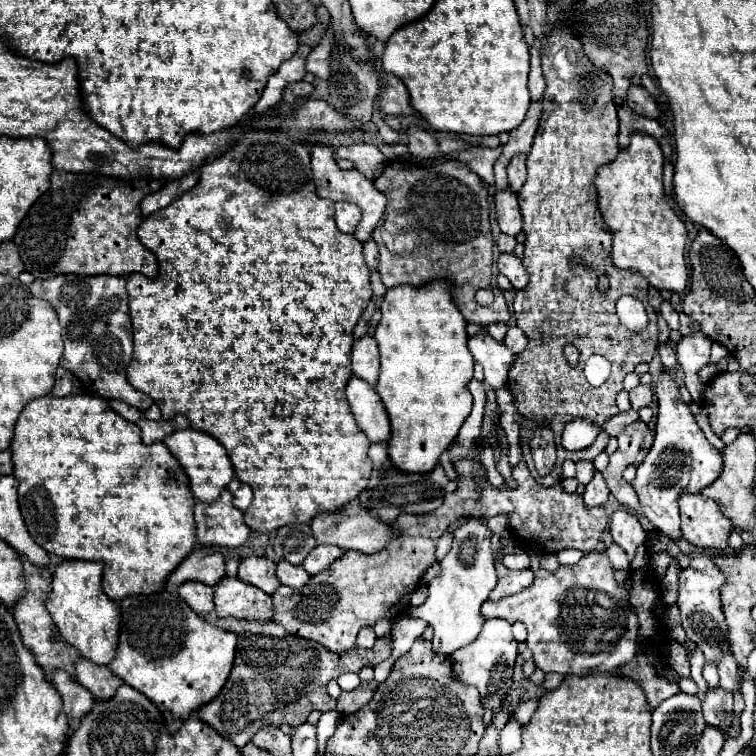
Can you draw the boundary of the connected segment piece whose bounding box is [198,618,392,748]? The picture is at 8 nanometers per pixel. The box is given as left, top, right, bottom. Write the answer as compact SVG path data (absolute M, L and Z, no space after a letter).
M218 618L216 626L222 630L230 630L238 636L236 658L220 694L212 702L204 704L198 712L200 720L210 724L224 738L232 740L238 748L244 748L250 738L266 724L298 726L306 722L312 710L334 710L336 700L326 692L328 682L346 672L360 672L364 666L376 666L392 652L390 638L378 638L374 648L370 650L356 646L344 654L330 652L328 648L318 644L316 668L316 642L300 640L298 636L288 634L282 626L274 622L258 624L238 618Z

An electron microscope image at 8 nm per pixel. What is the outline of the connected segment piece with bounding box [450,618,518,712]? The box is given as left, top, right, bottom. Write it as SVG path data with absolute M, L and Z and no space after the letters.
M500 618L486 620L478 638L472 644L468 644L466 648L460 648L450 656L452 658L452 676L454 676L454 680L460 680L462 684L476 686L480 692L482 708L496 712L502 708L508 688L512 686L514 660L518 654L516 648L518 648L518 642L514 640L514 636L510 632L510 622L500 620Z

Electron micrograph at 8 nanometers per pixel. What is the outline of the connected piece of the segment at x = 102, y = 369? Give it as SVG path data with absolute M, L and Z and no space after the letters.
M50 276L48 280L34 280L30 292L36 298L48 300L60 318L62 324L62 340L64 340L64 354L60 366L70 370L80 378L86 392L100 394L108 400L120 400L126 402L138 410L148 410L152 406L152 398L148 394L142 394L140 390L132 388L132 384L126 380L128 364L132 362L134 354L134 342L132 342L132 326L130 326L130 314L128 314L128 294L126 294L126 278L122 276Z

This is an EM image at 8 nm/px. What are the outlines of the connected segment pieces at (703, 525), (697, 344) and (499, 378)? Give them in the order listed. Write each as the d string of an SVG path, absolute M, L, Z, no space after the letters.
M684 492L678 500L682 536L694 546L706 550L722 552L728 546L728 534L732 532L732 522L720 512L714 500L708 500L700 492Z
M694 332L694 334L682 336L676 348L676 358L686 374L686 386L694 402L700 402L702 398L704 386L698 380L698 370L710 360L710 346L712 346L712 340L708 336L704 336L702 332Z
M488 332L472 336L468 340L468 348L476 362L484 368L484 382L494 390L502 388L508 380L508 370L512 366L514 354L500 342L488 336Z

